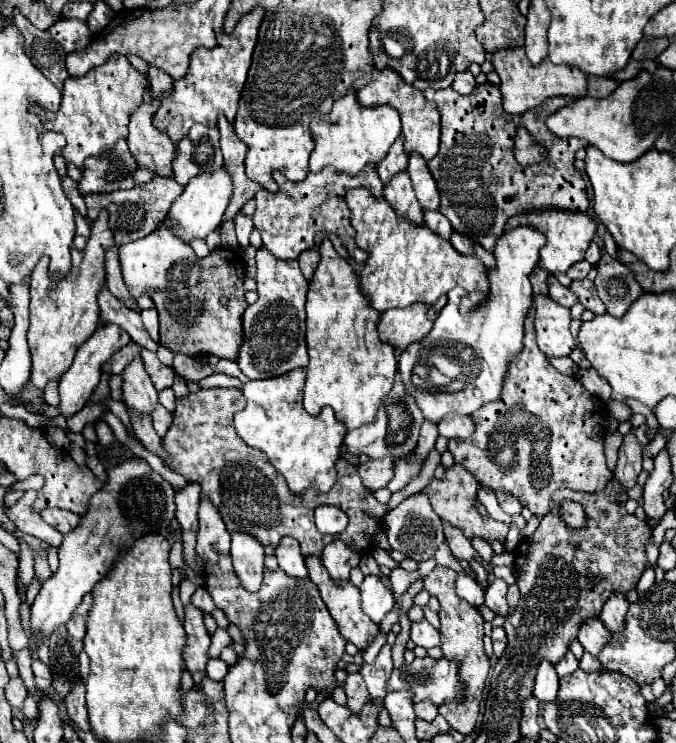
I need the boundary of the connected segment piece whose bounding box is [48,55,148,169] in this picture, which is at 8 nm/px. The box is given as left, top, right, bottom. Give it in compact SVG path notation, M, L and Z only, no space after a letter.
M112 55L106 65L90 69L84 77L70 77L64 83L62 105L58 113L52 113L52 121L48 121L48 129L66 137L66 147L62 149L66 163L84 169L84 159L108 151L118 139L126 139L128 119L136 107L140 107L146 89L148 79L140 75L124 55Z

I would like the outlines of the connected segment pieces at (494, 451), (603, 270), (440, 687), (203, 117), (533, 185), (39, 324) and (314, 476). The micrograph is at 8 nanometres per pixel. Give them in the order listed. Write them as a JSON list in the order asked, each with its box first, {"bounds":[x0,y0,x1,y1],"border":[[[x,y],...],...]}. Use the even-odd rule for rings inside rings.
[{"bounds":[448,307,612,517],"border":[[[532,307],[526,315],[524,331],[524,349],[518,357],[514,357],[508,367],[500,399],[478,409],[472,415],[472,421],[476,423],[476,433],[468,439],[448,441],[448,451],[454,455],[458,465],[468,469],[476,477],[480,485],[486,485],[492,491],[514,495],[518,497],[522,507],[528,507],[536,517],[544,517],[544,513],[550,511],[552,493],[560,489],[596,493],[604,489],[606,483],[612,479],[612,471],[608,469],[604,457],[604,414],[608,412],[606,407],[604,409],[602,399],[588,393],[574,377],[566,377],[556,371],[548,357],[538,349]]]},{"bounds":[594,253,642,317],"border":[[[604,253],[604,257],[598,261],[596,269],[598,275],[594,279],[594,285],[598,289],[598,295],[602,297],[612,317],[622,317],[628,307],[642,295],[634,273],[608,253]]]},{"bounds":[386,659,462,705],"border":[[[414,659],[412,665],[394,669],[386,691],[412,691],[412,701],[432,701],[434,705],[440,705],[444,701],[456,701],[462,697],[460,681],[458,681],[458,671],[454,661],[442,659]]]},{"bounds":[154,7,264,143],"border":[[[256,7],[252,13],[244,15],[238,21],[232,35],[218,33],[218,45],[214,49],[196,49],[192,53],[188,73],[180,81],[174,81],[172,95],[164,95],[162,105],[154,113],[154,127],[158,127],[160,131],[166,131],[168,137],[174,143],[178,143],[190,131],[190,127],[194,123],[216,127],[218,111],[224,111],[226,119],[234,121],[242,85],[244,85],[248,69],[250,69],[252,51],[256,45],[256,35],[258,35],[262,17],[264,17],[264,11],[260,7]]]},{"bounds":[424,83,588,251],"border":[[[490,83],[476,85],[470,95],[460,95],[460,93],[456,93],[452,87],[448,87],[448,89],[440,89],[440,91],[426,89],[426,91],[424,91],[424,97],[426,97],[426,99],[432,99],[432,101],[436,103],[438,113],[440,113],[440,117],[442,117],[442,141],[440,141],[440,151],[438,151],[438,155],[436,155],[432,161],[428,161],[428,169],[430,169],[430,173],[432,173],[434,181],[436,181],[436,185],[438,185],[438,191],[440,191],[440,201],[442,201],[442,203],[440,203],[440,213],[448,217],[448,221],[450,221],[452,227],[454,227],[454,231],[466,235],[466,237],[472,239],[474,243],[482,245],[486,251],[494,251],[494,245],[496,245],[498,237],[502,235],[502,229],[504,229],[506,221],[508,221],[510,217],[514,217],[514,215],[530,213],[530,211],[534,211],[534,209],[560,209],[560,211],[576,211],[576,213],[584,213],[584,211],[588,209],[586,183],[584,183],[582,175],[574,169],[574,153],[576,153],[580,147],[588,147],[588,143],[584,143],[582,139],[560,139],[560,137],[556,137],[552,131],[548,131],[548,127],[544,125],[544,119],[548,119],[554,111],[558,111],[560,107],[572,103],[570,97],[550,97],[548,101],[544,101],[544,105],[540,105],[540,109],[532,109],[532,113],[526,113],[526,125],[520,123],[518,117],[508,117],[508,113],[504,113],[504,109],[502,109],[502,99],[500,99],[500,91],[498,91],[498,87],[494,87],[494,85],[490,85]],[[518,125],[524,125],[524,127],[528,129],[528,133],[534,137],[534,141],[538,141],[538,143],[542,141],[542,147],[546,147],[546,159],[544,159],[544,161],[534,163],[534,165],[520,165],[520,163],[516,161],[516,157],[514,157],[514,137],[516,137]]]},{"bounds":[28,211,114,391],"border":[[[100,211],[92,223],[92,233],[84,251],[72,249],[72,271],[56,287],[48,281],[48,257],[42,257],[32,271],[30,279],[30,329],[28,343],[32,353],[32,375],[30,383],[40,391],[50,383],[58,381],[72,365],[76,349],[96,331],[100,323],[98,313],[98,289],[104,285],[104,251],[114,245],[112,231],[108,227],[108,213]]]},{"bounds":[234,369,346,495],"border":[[[294,369],[280,377],[246,381],[242,385],[246,407],[234,417],[234,427],[240,439],[250,447],[260,449],[276,467],[276,471],[284,475],[290,491],[296,495],[304,493],[308,487],[316,487],[324,493],[334,485],[334,463],[338,461],[342,439],[346,433],[344,425],[336,421],[330,407],[324,407],[318,417],[312,417],[310,413],[306,413],[306,409],[302,409],[304,379],[306,371]]]}]

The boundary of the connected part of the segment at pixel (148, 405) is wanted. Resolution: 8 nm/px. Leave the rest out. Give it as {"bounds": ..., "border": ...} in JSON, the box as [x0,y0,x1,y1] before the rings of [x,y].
{"bounds":[124,359,158,415],"border":[[[134,359],[124,371],[124,403],[128,409],[140,415],[152,415],[154,405],[158,403],[158,391],[150,381],[148,373],[144,371],[142,359]]]}

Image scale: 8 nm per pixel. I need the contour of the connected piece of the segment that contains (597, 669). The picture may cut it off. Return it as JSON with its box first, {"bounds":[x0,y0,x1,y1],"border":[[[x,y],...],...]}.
{"bounds":[580,653,606,673],"border":[[[584,653],[584,657],[580,659],[580,669],[586,671],[586,673],[602,673],[602,671],[606,671],[606,669],[600,665],[600,661],[594,659],[594,657],[588,655],[588,653]]]}

